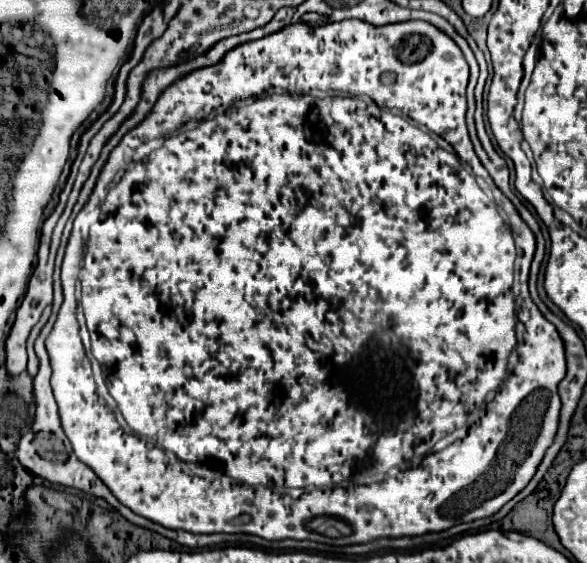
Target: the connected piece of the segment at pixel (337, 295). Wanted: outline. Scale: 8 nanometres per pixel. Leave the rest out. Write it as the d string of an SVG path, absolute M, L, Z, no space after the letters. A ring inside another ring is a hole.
M348 19L348 21L338 21L338 23L328 23L328 25L322 25L322 27L310 27L310 25L290 25L290 27L284 27L284 31L278 31L278 33L272 33L272 35L266 35L266 37L262 37L262 39L258 39L258 41L250 41L250 43L244 43L244 45L238 45L238 47L236 47L236 49L232 49L232 51L230 51L230 53L228 53L228 55L226 55L226 57L224 57L224 59L222 59L222 61L220 61L220 63L218 63L218 65L214 65L214 67L206 67L206 69L198 69L198 71L196 71L196 73L190 73L190 75L188 75L188 77L184 77L184 79L182 79L182 81L176 81L176 83L174 83L174 85L172 85L172 87L168 87L168 89L166 89L166 91L164 91L164 93L162 93L162 95L160 95L160 99L158 99L158 101L156 101L156 105L154 105L154 109L152 109L152 111L150 111L150 115L148 115L148 117L146 117L146 119L144 119L144 121L142 121L142 123L140 123L140 125L138 125L138 127L134 127L134 129L132 129L132 131L130 131L130 133L126 133L126 135L124 135L124 139L122 139L122 141L120 141L120 145L118 145L118 147L116 147L116 149L114 149L114 151L112 151L112 152L111 152L111 153L110 153L110 156L109 156L109 158L108 158L108 160L107 160L107 162L106 162L106 163L105 163L105 165L104 165L104 167L103 167L103 169L102 169L102 171L101 171L101 173L100 173L100 175L99 175L99 176L98 176L98 179L97 179L97 182L96 182L96 185L95 185L95 187L94 187L94 190L93 190L93 192L92 192L92 193L91 193L91 195L90 195L90 197L89 197L89 200L88 200L88 202L87 202L87 203L86 203L86 204L85 204L85 206L84 206L84 207L83 207L83 209L82 209L82 210L81 210L81 211L80 211L80 212L79 212L79 214L78 214L78 215L77 215L77 217L76 217L76 219L75 219L75 220L74 220L74 222L73 222L73 229L72 229L72 237L70 237L70 241L68 241L68 247L66 247L66 255L64 255L64 263L62 263L62 287L64 287L64 305L62 305L62 307L60 307L60 313L58 313L58 319L56 319L56 323L54 323L54 329L52 329L52 333L50 333L50 335L48 335L48 339L46 339L46 349L48 349L48 353L50 353L50 363L52 363L52 389L54 389L54 397L56 397L56 403L58 403L58 409L60 409L60 419L62 419L62 427L64 427L64 433L66 433L66 437L68 437L68 439L70 439L70 443L72 443L72 449L74 449L74 453L76 453L76 457L78 457L78 459L80 459L80 461L82 461L82 463L86 463L86 465L88 465L88 467L90 467L90 469L92 469L92 471L94 471L94 473L96 473L96 475L98 475L98 477L100 477L100 479L102 479L102 481L104 481L104 485L108 485L108 489L112 489L112 495L116 495L116 497L118 497L118 501L120 501L120 503L124 503L124 505L126 505L126 507L128 507L128 509L132 509L132 511L134 511L134 513L136 513L136 515L142 515L142 517L146 517L146 519L150 519L150 521L154 521L154 523L158 523L158 525L164 525L164 527L170 527L170 529L184 529L184 531L190 531L190 533L252 533L252 535L258 535L258 537L262 537L262 539L272 539L272 541L280 541L280 539L310 539L310 541L318 541L318 543L328 543L328 545L354 545L354 543L368 543L368 541L374 541L374 539L380 539L380 537L404 537L404 535L424 535L424 533L428 533L428 531L444 531L444 529L448 529L448 527L452 527L452 525L458 525L458 523L462 523L462 521L474 521L474 519L482 519L482 517L490 517L490 515L494 515L494 513L496 513L496 511L498 511L498 509L500 509L500 507L502 507L502 505L506 505L506 503L508 503L508 501L510 501L510 499L512 499L512 497L514 497L514 495L518 495L518 493L520 493L520 491L522 491L522 489L524 489L524 487L526 487L526 485L528 485L528 481L530 481L530 479L532 479L532 475L534 475L534 473L536 473L536 467L538 467L538 463L540 463L540 461L542 461L542 457L544 457L544 451L546 451L546 449L548 449L548 447L550 447L550 443L552 443L552 439L554 439L554 435L556 435L556 429L558 429L558 413L560 413L560 397L558 397L558 389L556 389L556 387L558 387L558 383L560 383L560 381L562 381L562 379L564 379L564 373L566 373L566 359L564 359L564 345L562 345L562 339L560 339L560 335L558 335L558 333L556 333L556 327L554 327L554 325L552 325L552 323L550 323L550 321L546 321L546 319L544 319L544 317L542 317L542 313L540 313L540 311L538 311L538 307L536 307L536 305L534 305L534 303L532 303L532 299L530 299L530 295L528 295L528 269L530 269L530 263L532 263L532 257L534 257L534 245L536 245L536 243L534 243L534 233L532 233L532 231L530 231L530 229L528 229L528 225L526 225L526 223L524 223L524 221L522 221L522 219L520 219L520 215L518 215L518 211L516 211L516 209L514 209L514 205L512 205L512 203L510 203L510 200L509 200L509 199L508 199L508 198L507 198L507 197L505 197L505 195L503 195L503 194L502 194L502 191L500 191L500 189L498 189L498 187L496 187L496 185L494 185L494 182L493 182L493 180L492 180L492 178L491 178L491 177L490 177L490 175L489 175L489 173L488 173L488 171L486 171L486 169L484 169L484 167L482 167L482 163L480 163L480 161L478 161L478 157L476 157L476 155L472 155L472 153L474 153L474 149L472 149L472 143L470 143L470 137L468 137L468 131L466 131L466 85L468 85L468 63L466 63L466 61L464 61L464 55L462 55L462 53L460 53L460 49L458 49L458 45L456 45L456 43L454 43L454 41L452 41L452 39L448 39L448 35L446 35L446 33L442 33L442 31L440 31L440 29L436 29L436 27L434 27L434 25L430 25L430 23L424 23L424 21L408 21L408 23L392 23L392 25L384 25L384 27L374 27L374 25L370 25L370 23L364 23L364 21L360 21L360 19ZM384 73L394 73L394 81L392 81L392 83L390 83L390 85L386 85L386 83L382 83L382 75L384 75ZM312 89L322 89L322 91L342 91L342 93L344 93L344 97L326 97L326 99L318 99L318 97L310 97L310 95L308 95L308 91L312 91ZM268 91L272 91L272 95L266 95L266 97L260 97L260 99L254 99L254 103L250 103L250 105L244 105L244 107L236 107L236 103L238 103L238 101L246 101L246 99L252 99L252 97L258 97L258 95L262 95L262 93L268 93ZM358 95L368 95L368 97L370 97L370 99L372 99L372 103L364 103L364 101L362 101L362 99L358 99ZM388 109L398 109L398 111L402 111L402 113L406 113L406 115L408 115L408 117L410 117L410 119L412 119L412 121L416 121L416 123L420 123L420 125L426 125L426 127L428 127L428 130L429 130L429 131L431 131L431 132L432 132L432 133L436 133L436 135L438 135L438 137L442 137L442 139L444 139L444 141L446 141L446 143L448 143L448 145L450 145L450 147L452 147L452 151L454 151L454 153L450 153L450 151L444 151L444 149L442 149L442 147L440 147L440 145L438 145L438 143L436 143L436 141L434 141L434 139L432 139L432 137L430 137L430 135L428 135L428 133L426 133L426 131L422 131L422 129L418 129L418 127L414 127L414 125L410 125L410 123L408 123L408 121L406 121L406 119L402 119L402 117L398 117L398 115L394 115L394 113L390 113L390 111L388 111ZM190 123L196 123L196 127L194 127L194 129L190 129L190 131L186 131L186 133L180 133L180 135L176 135L176 131L178 131L178 129L180 129L180 127L184 127L184 125L190 125ZM160 137L164 137L164 145L162 145L162 147L160 147L160 149L158 149L158 151L154 151L154 153L152 153L152 155L150 155L150 157L148 157L148 159L144 159L144 161L138 161L138 163L131 163L131 162L133 162L133 161L134 161L134 160L133 160L133 157L134 157L134 154L135 154L135 153L136 153L136 149L138 149L138 147L140 147L140 145L142 145L142 143L146 143L146 141L150 141L150 139L160 139ZM119 170L126 170L126 175L124 175L124 177L122 177L122 179L120 179L120 183L116 183L116 185L114 185L114 187L112 187L112 189L110 189L110 191L108 191L108 190L109 190L109 188L110 188L110 187L111 187L111 186L112 186L112 185L113 185L113 183L115 183L115 180L114 180L114 178L115 178L115 174L116 174L116 173L117 173L117 172L118 172L118 171L119 171ZM514 241L516 241L516 247L518 247L518 265L516 265L516 273L514 273L514 261L516 261L516 247L514 247ZM516 317L518 317L518 321L520 321L520 323L522 323L522 325L524 325L524 335L522 335L522 341L520 341L520 343L518 343L518 347L516 347ZM85 347L89 347L89 348L90 348L90 351L91 351L91 352L86 352L86 351L85 351L85 349L86 349L86 348L85 348ZM514 347L516 347L516 349L518 349L518 363L516 363L516 365L514 365L514 369L513 369L513 368L512 368L512 369L508 369L508 368L507 368L507 371L508 371L508 376L507 376L507 377L506 377L506 361L508 361L508 353L510 353L510 351L512 351L512 349L514 349ZM93 358L94 358L94 359L95 359L95 360L97 360L97 361L100 361L100 365L102 365L102 371L104 371L104 375L106 375L106 383L108 383L108 389L110 389L110 395L112 395L112 397L114 397L114 401L116 401L116 405L118 405L118 407L116 407L116 408L115 408L115 409L112 409L112 408L110 408L110 407L108 407L108 405L107 405L107 404L106 404L106 402L105 402L105 400L104 400L104 399L102 399L102 398L100 398L100 397L99 397L99 396L98 396L98 393L96 393L96 381L95 381L95 379L94 379L94 375L93 375L93 370L92 370L92 362L91 362L91 360L92 360L92 359L93 359ZM496 389L498 389L498 391L497 391L497 393L496 393L496 394L495 394L495 396L496 396L496 397L494 397L494 401L492 401L492 403L488 403L488 405L486 405L486 407L484 407L484 403L486 403L486 397L488 397L488 395L490 395L490 393L492 393L492 391L496 391ZM474 407L478 407L478 409L480 409L480 407L484 407L484 411L482 411L482 417L480 417L480 419L478 419L478 421L476 421L476 423L474 423L474 425L472 425L472 427L470 427L470 429L468 429L468 435L466 435L466 439L462 439L462 441L458 441L458 440L456 440L456 441L454 441L454 443L452 443L452 445L448 445L448 447L446 447L446 449L442 449L442 451L440 451L440 453L428 453L428 451L430 451L430 449L432 449L432 447L434 447L434 443L436 443L436 441L438 441L438 439L442 439L442 437L444 437L444 435L448 435L448 433L452 433L452 431L454 431L454 429L458 429L458 427L462 427L462 425L464 425L464 423L466 423L466 419L468 419L468 411L470 411L470 409L474 409ZM116 409L120 409L120 413L122 413L122 415L124 415L124 419L126 419L126 423L128 423L128 425L130 425L130 427L132 427L132 429L134 429L134 431L136 431L136 433L138 433L138 435L142 435L142 437L152 437L152 439L156 439L156 443L158 443L158 447L162 447L162 449L150 449L150 447L148 447L148 443L146 443L146 441L143 441L143 439L141 439L141 438L139 438L139 437L138 437L138 436L137 436L137 435L136 435L136 434L134 434L134 435L126 435L126 433L124 433L124 431L122 431L122 427L120 427L120 425L118 425L118 421L116 421L116 414L115 414L115 411L116 411ZM362 459L376 459L376 469L380 469L380 471L382 471L382 473L386 473L386 471L390 471L390 469L392 469L392 467L400 467L400 473L398 473L398 475L396 475L396 477L388 477L388 479L384 479L384 481L380 481L380 483L372 483L372 485L358 485L358 483L350 483L350 485L348 485L348 487L340 487L340 483L342 483L342 481L348 481L348 479L350 479L350 477L352 477L352 473L354 473L354 467L356 467L356 463L358 463L358 461L362 461ZM412 459L420 459L420 463L418 463L418 465L416 465L416 467L408 467L408 465L406 465L406 463L410 463L410 461L412 461ZM192 463L196 463L196 465L198 465L198 467L206 467L206 469L210 469L210 471L208 471L208 473L204 473L204 475L202 475L202 471L200 471L200 469L194 469L194 465L192 465ZM486 471L488 471L488 483L476 483L476 481L478 481L478 479L480 479L480 477L484 477L484 475L486 475ZM290 489L304 489L304 493L300 493L300 495L298 495L298 497L290 497ZM322 515L326 515L326 517L338 517L338 519L334 519L334 535L322 535L322 533L316 533L316 531L314 531L314 529L310 529L310 525L308 525L308 523L310 523L310 521L312 521L312 519L314 519L314 517L322 517Z

